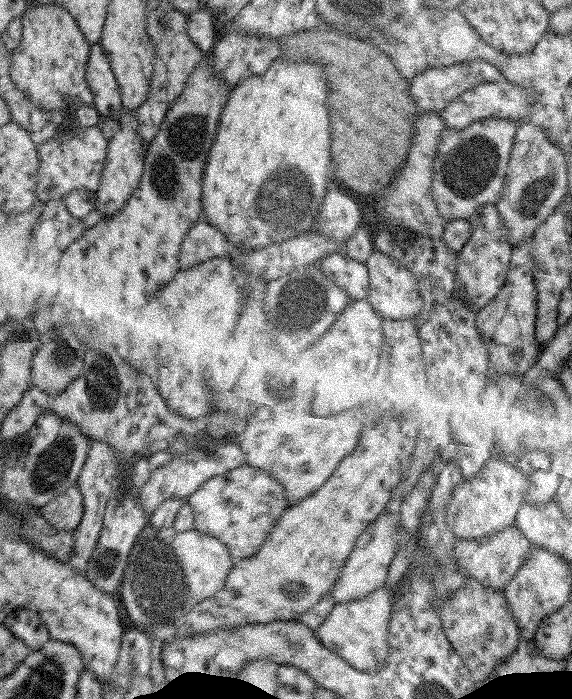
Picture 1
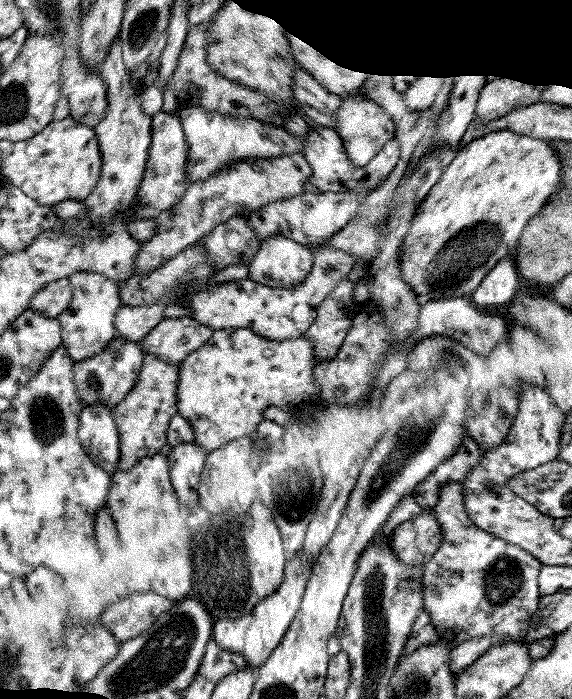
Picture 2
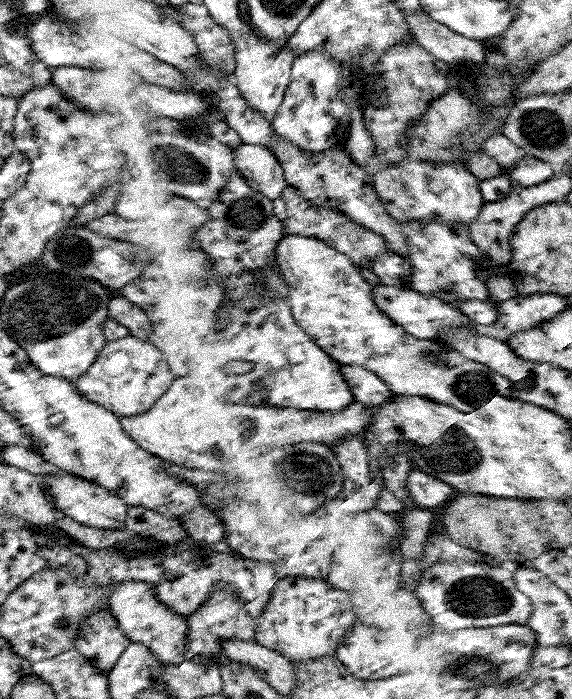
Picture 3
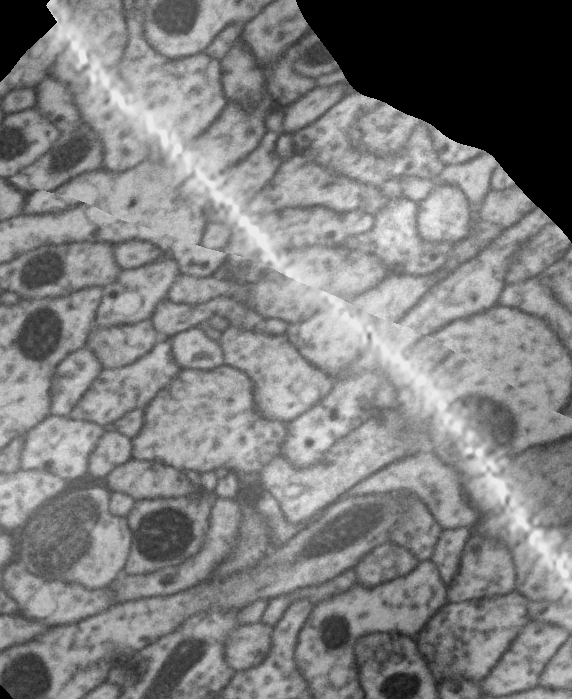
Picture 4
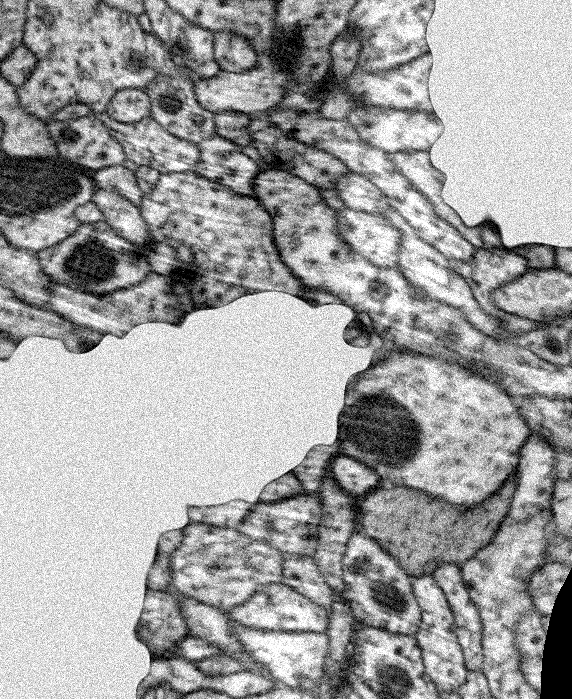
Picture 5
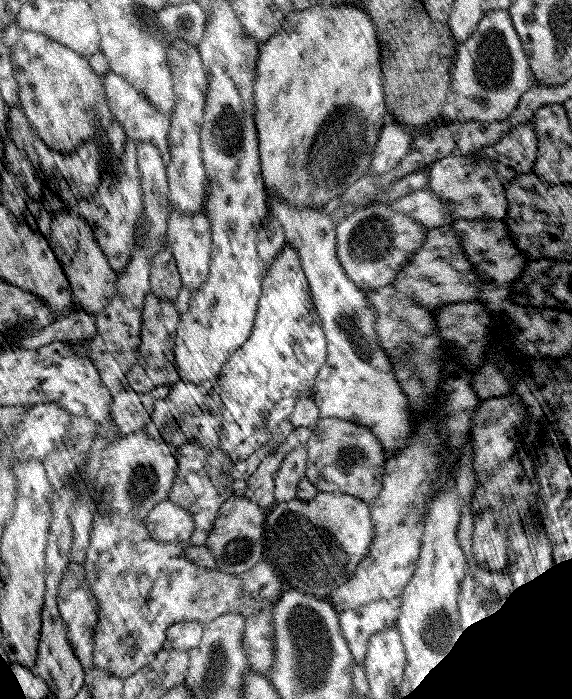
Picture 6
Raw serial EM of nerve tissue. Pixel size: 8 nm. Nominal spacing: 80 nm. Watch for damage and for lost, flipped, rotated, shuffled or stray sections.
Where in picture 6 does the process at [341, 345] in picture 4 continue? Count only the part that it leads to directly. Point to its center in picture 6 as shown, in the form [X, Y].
[191, 241]

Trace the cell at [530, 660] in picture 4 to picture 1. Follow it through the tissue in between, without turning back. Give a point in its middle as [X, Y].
[483, 264]

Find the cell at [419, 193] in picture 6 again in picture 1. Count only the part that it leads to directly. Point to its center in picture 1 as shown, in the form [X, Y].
[352, 275]

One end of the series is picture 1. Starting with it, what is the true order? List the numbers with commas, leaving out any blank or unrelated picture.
1, 3, 6, 5, 2, 4

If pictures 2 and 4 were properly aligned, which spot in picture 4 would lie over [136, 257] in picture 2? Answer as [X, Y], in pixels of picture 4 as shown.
[214, 263]

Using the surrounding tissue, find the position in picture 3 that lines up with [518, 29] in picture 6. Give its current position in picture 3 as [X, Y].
[503, 627]

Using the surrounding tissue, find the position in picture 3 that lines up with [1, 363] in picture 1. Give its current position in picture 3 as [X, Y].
[260, 110]

